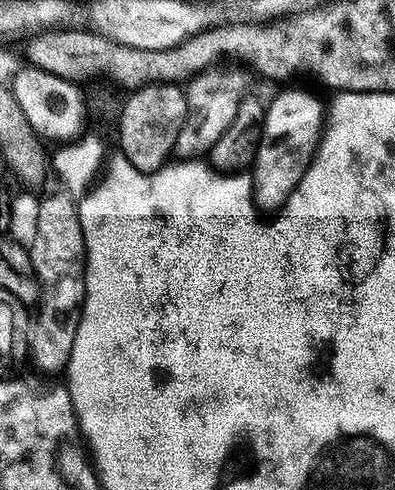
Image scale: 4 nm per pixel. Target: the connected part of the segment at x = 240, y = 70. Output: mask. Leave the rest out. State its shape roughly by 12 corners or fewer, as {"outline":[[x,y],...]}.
{"outline":[[244,65],[187,80],[177,160],[211,152],[253,90]]}

